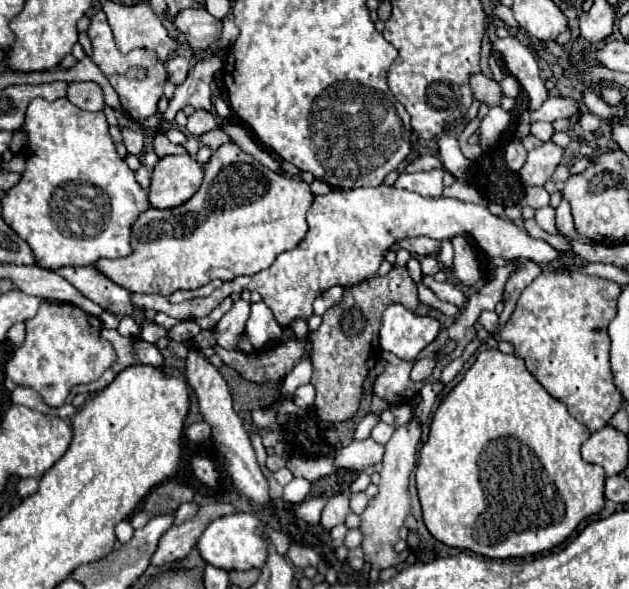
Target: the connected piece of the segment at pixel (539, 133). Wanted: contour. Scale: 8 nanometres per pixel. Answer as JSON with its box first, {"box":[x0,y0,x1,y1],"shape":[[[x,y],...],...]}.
{"box":[530,121,554,142],"shape":[[[537,121],[531,124],[530,133],[541,141],[546,142],[551,139],[554,128],[549,122]]]}

